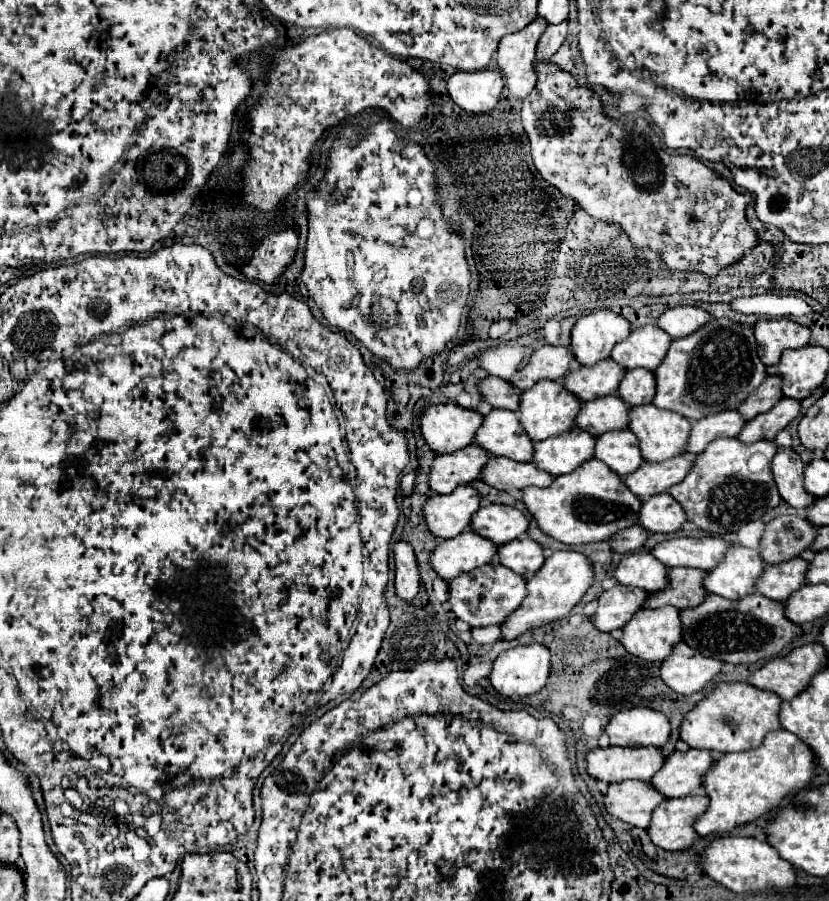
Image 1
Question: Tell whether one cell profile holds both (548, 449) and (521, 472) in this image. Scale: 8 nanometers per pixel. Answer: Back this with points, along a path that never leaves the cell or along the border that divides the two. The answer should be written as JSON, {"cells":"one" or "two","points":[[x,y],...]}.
{"cells":"two","points":[[531,462],[534,463],[534,465],[536,465],[538,469],[546,471],[546,473],[549,473],[550,475],[552,475],[552,477],[554,477]]}

